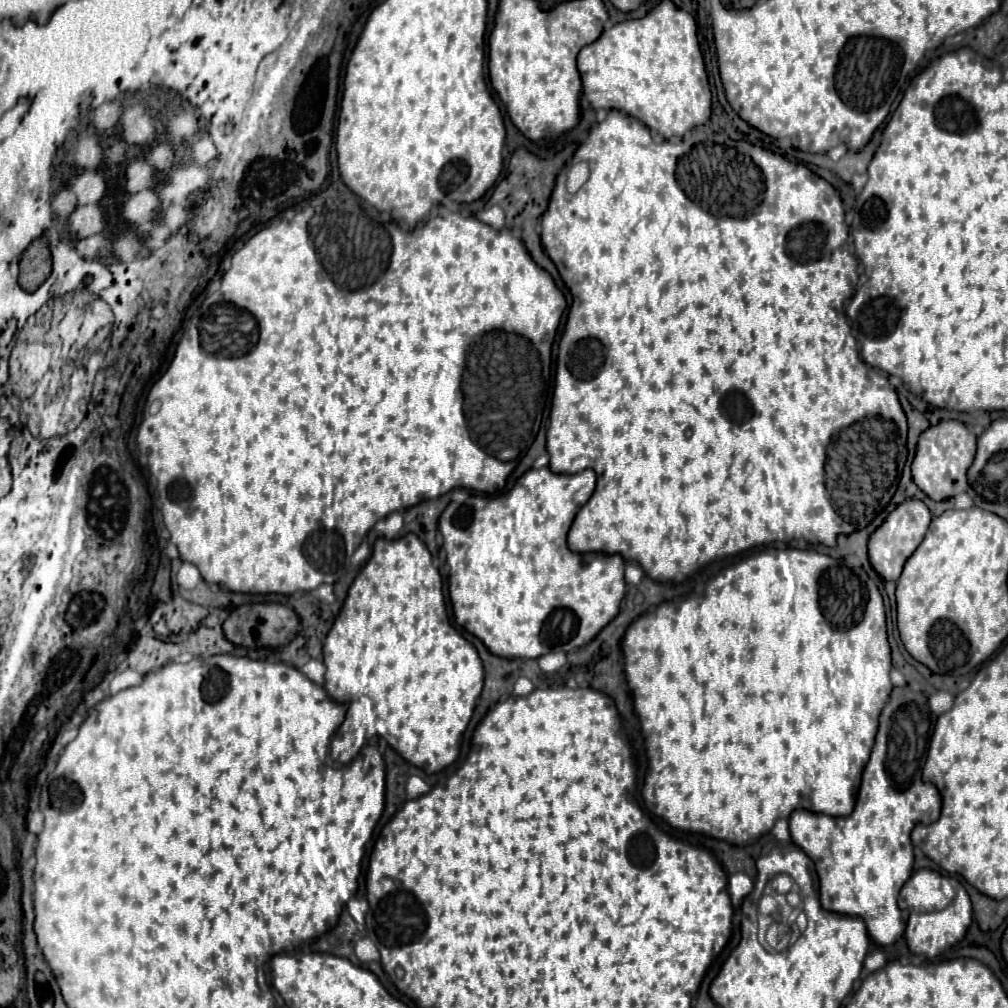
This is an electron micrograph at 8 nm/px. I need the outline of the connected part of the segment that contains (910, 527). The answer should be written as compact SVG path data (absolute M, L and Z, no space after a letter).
M907 500L907 502L899 504L887 516L887 520L875 530L875 534L871 534L871 538L869 538L869 562L875 568L875 572L881 574L885 580L895 582L901 576L903 566L909 560L909 556L923 542L923 536L925 536L929 524L931 524L931 512L921 500Z

